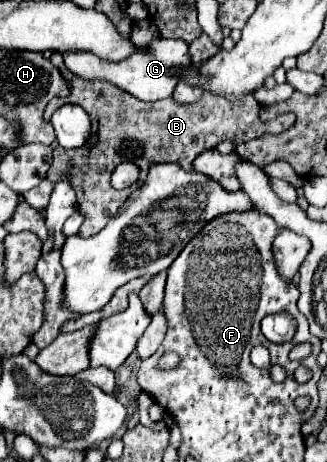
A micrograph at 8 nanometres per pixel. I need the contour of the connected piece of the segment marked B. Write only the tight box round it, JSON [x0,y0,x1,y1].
[44,54,296,236]

